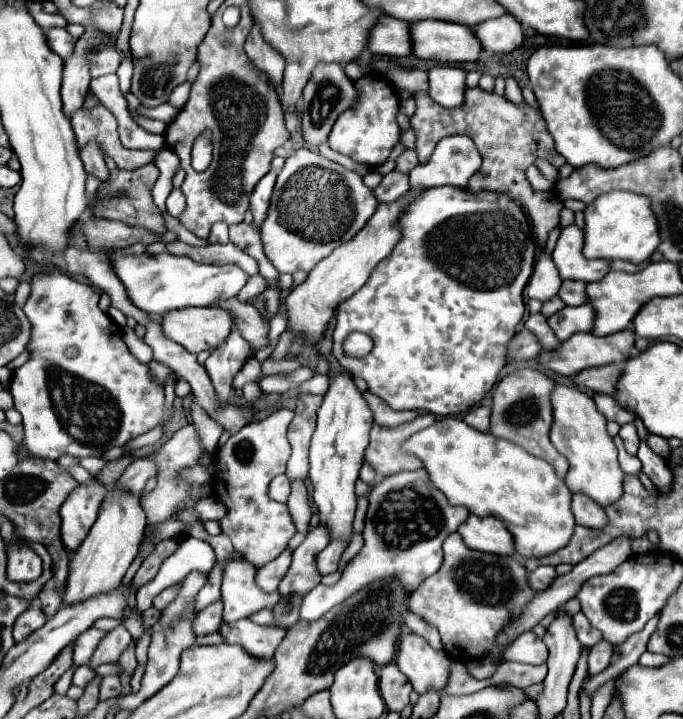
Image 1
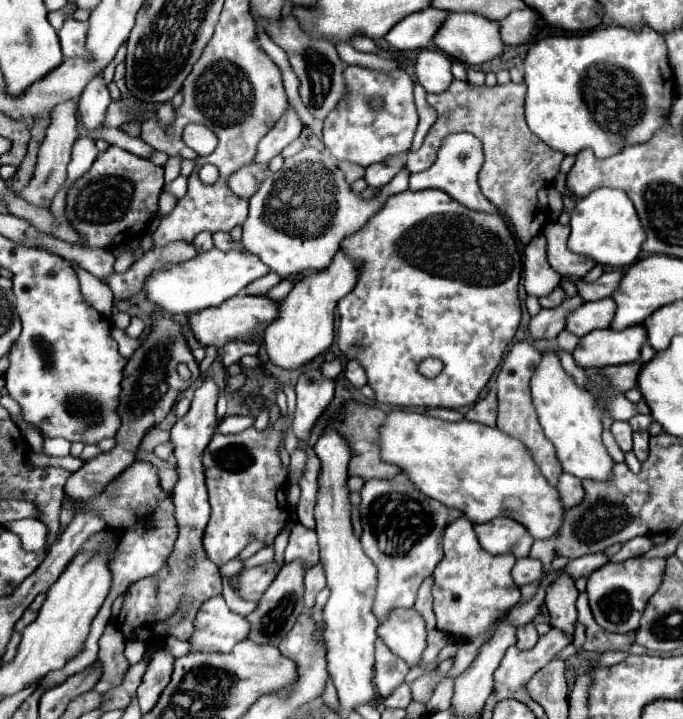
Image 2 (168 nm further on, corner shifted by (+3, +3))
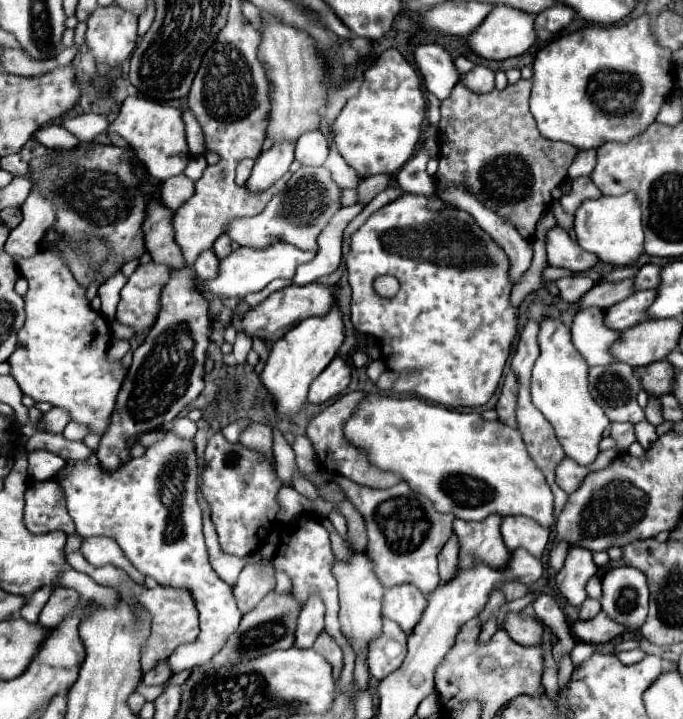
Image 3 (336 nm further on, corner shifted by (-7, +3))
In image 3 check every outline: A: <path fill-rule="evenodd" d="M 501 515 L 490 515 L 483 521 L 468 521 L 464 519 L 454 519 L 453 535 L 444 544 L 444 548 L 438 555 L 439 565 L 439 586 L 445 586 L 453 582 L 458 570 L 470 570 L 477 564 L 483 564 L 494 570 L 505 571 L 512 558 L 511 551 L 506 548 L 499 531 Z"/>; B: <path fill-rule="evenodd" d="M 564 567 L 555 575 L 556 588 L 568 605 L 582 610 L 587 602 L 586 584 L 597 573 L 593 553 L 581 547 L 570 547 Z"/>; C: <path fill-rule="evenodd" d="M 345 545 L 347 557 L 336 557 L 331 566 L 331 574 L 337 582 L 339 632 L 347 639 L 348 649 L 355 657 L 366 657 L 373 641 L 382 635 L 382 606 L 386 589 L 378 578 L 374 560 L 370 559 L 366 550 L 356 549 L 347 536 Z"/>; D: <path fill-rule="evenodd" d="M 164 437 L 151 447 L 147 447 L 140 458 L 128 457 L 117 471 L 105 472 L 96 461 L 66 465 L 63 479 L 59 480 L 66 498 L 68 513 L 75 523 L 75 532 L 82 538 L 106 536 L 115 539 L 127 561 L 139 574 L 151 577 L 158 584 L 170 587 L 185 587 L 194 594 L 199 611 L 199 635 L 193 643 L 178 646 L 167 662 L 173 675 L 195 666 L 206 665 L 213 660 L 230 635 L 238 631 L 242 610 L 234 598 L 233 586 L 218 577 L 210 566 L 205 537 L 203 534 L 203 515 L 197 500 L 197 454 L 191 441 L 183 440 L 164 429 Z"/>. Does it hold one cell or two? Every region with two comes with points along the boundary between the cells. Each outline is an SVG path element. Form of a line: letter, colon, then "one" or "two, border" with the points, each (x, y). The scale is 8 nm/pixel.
A: two, border (454, 533), (457, 540), (458, 566), (460, 568)
B: one
C: one
D: one

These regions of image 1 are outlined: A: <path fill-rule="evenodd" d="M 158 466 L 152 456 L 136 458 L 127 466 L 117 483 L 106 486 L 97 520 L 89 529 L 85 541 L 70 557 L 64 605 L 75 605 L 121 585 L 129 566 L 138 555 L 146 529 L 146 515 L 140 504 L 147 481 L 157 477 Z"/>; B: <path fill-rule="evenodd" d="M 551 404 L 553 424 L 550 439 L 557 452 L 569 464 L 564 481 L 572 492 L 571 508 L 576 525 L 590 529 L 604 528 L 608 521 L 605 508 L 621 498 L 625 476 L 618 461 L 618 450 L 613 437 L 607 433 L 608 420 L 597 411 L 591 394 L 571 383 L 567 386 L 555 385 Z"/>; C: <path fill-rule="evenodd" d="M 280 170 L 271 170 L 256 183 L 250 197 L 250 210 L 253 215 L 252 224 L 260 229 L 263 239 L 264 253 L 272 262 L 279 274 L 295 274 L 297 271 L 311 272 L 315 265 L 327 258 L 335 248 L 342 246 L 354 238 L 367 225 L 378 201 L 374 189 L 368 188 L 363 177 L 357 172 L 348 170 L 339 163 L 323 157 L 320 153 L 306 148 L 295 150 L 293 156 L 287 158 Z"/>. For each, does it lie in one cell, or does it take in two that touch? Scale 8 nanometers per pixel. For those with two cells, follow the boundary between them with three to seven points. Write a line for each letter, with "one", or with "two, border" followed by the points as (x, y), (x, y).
A: two, border (117, 482), (131, 494), (140, 497)
B: two, border (572, 493), (583, 493), (604, 509)
C: two, border (277, 170), (269, 205), (260, 228)

